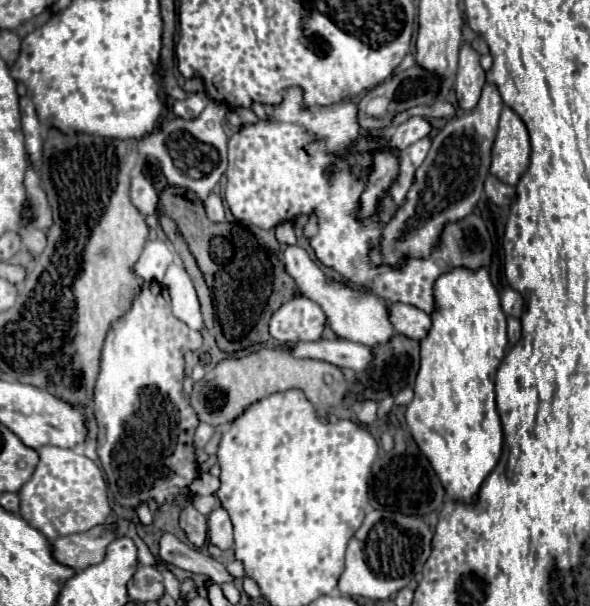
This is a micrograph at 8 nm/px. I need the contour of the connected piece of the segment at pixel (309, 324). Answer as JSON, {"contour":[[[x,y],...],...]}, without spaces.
{"contour":[[[304,296],[288,300],[270,320],[270,336],[280,344],[320,340],[326,316],[318,304]]]}

